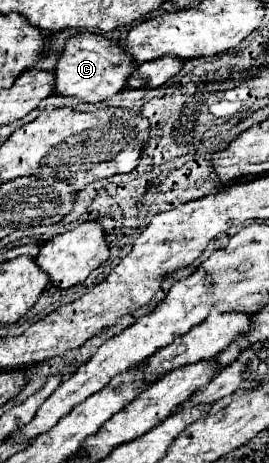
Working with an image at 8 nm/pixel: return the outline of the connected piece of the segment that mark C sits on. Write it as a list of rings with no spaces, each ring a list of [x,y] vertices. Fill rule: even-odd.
[[[77,33],[67,41],[65,51],[59,57],[59,63],[55,69],[57,73],[55,91],[59,95],[75,97],[81,101],[99,103],[123,91],[127,87],[127,79],[135,69],[137,69],[135,59],[121,49],[119,41],[107,39],[101,33]]]

